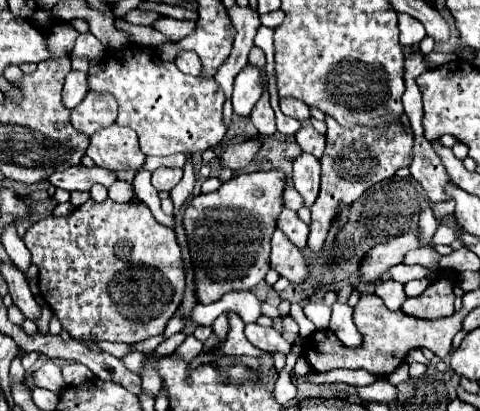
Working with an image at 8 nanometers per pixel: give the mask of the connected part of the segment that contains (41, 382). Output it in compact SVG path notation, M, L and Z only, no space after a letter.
M45 362L35 374L33 374L33 380L39 388L45 388L45 390L51 390L53 394L61 394L63 392L63 376L61 376L61 368L53 362Z

